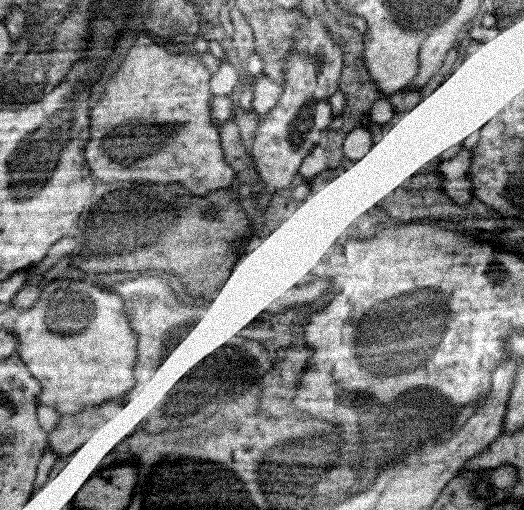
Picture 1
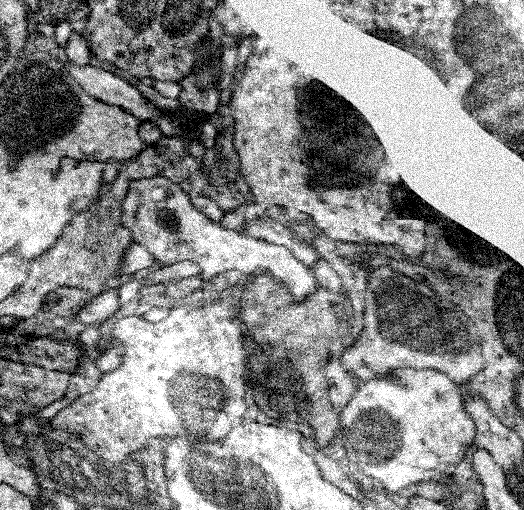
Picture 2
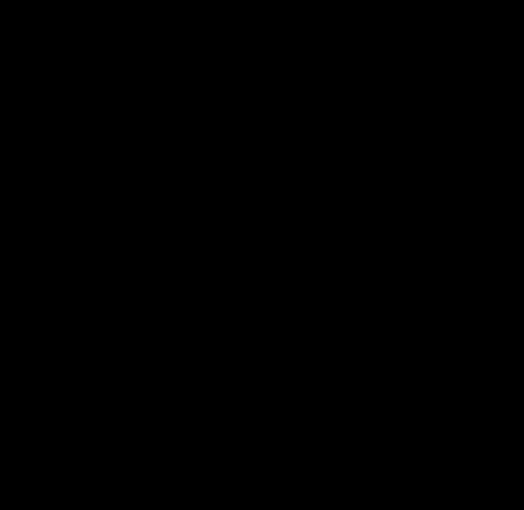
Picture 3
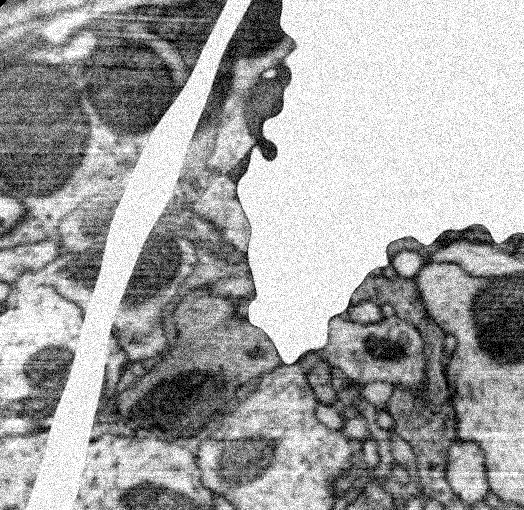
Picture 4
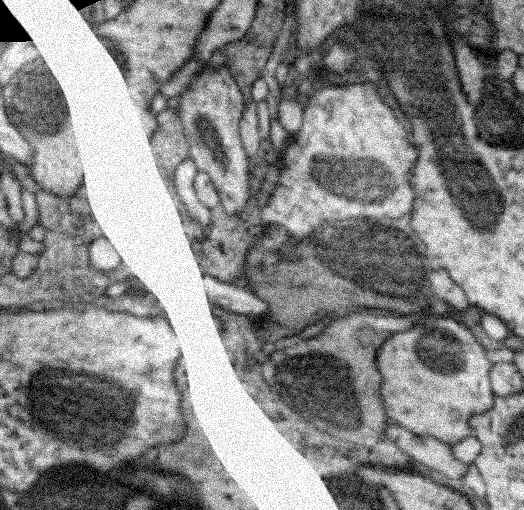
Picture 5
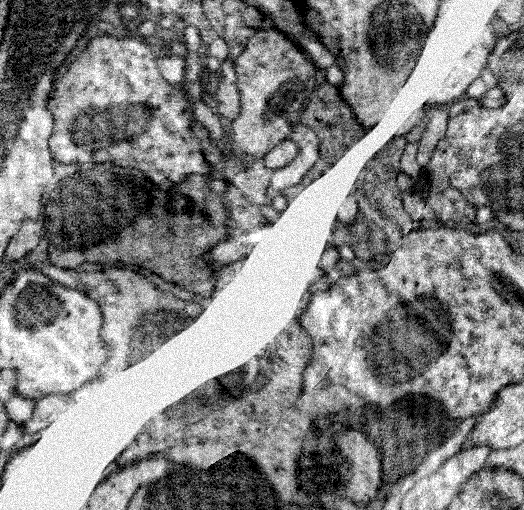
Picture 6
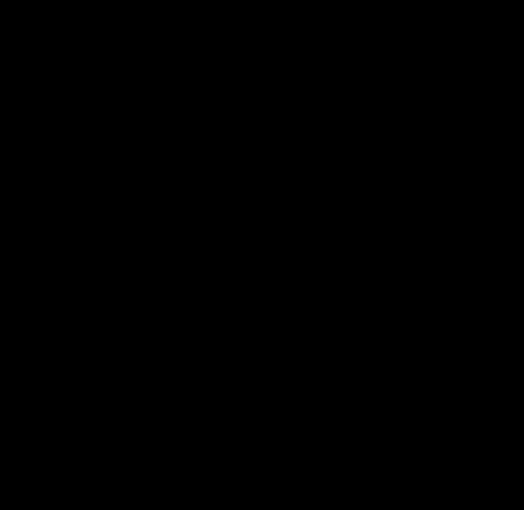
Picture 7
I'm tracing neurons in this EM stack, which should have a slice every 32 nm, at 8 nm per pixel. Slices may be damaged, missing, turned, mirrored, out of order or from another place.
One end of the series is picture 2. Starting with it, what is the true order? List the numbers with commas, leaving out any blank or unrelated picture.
2, 4, 1, 5, 6

